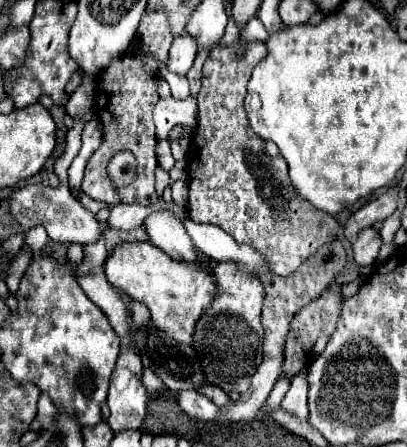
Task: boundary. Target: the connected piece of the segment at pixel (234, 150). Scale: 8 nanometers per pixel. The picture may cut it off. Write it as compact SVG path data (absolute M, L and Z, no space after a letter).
M236 43L230 47L214 47L210 57L204 63L204 75L202 75L202 89L198 93L198 129L192 135L192 147L188 151L188 181L190 181L190 201L188 201L188 213L198 223L212 223L222 227L230 237L234 237L238 243L252 245L268 257L268 263L274 267L276 275L290 275L300 267L300 261L304 261L308 255L316 253L316 249L328 241L336 239L338 223L332 215L314 209L298 197L294 191L290 177L288 177L288 165L282 157L270 157L266 153L266 141L260 139L256 133L252 133L252 127L248 125L248 117L244 111L244 95L246 95L246 83L252 75L252 69L266 57L266 45L264 43L252 43L246 49L246 55L242 59L236 57Z

